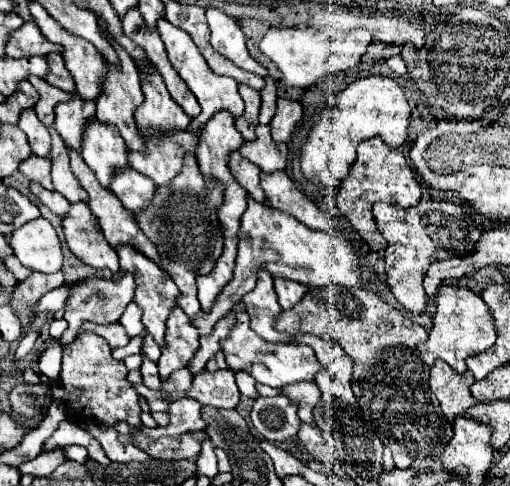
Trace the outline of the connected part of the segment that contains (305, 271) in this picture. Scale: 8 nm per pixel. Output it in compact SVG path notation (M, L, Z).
M249 198L249 206L241 218L241 230L239 230L239 254L237 254L237 266L233 280L223 288L219 294L215 306L209 314L197 312L193 316L193 326L199 330L201 336L211 334L215 322L223 318L235 302L243 298L243 294L251 292L257 282L257 272L267 270L271 276L281 276L295 280L299 284L305 284L309 288L313 286L327 286L327 284L341 284L349 288L367 288L369 282L363 280L361 268L359 268L359 256L351 240L347 240L341 234L335 232L321 232L307 228L293 216L287 216L271 206L259 204L253 198Z

